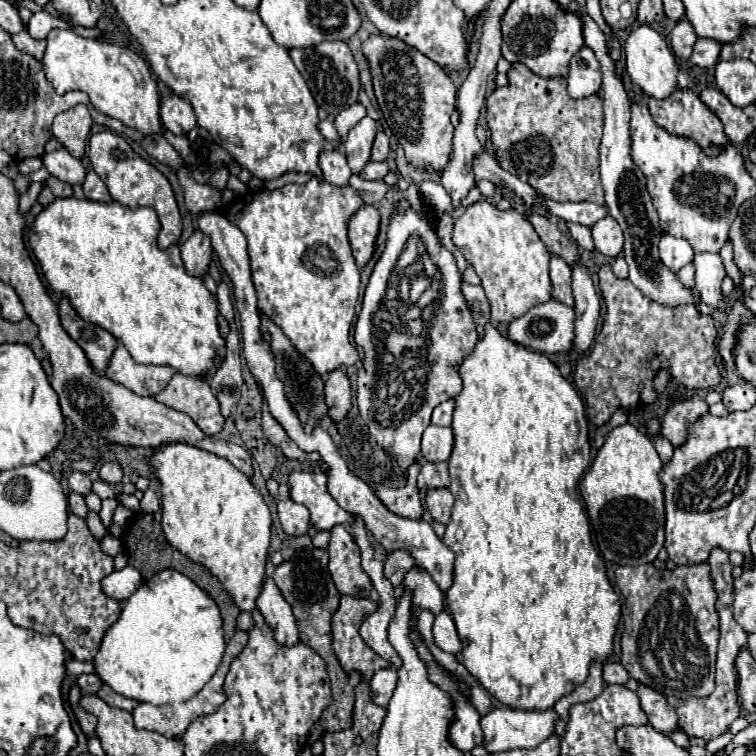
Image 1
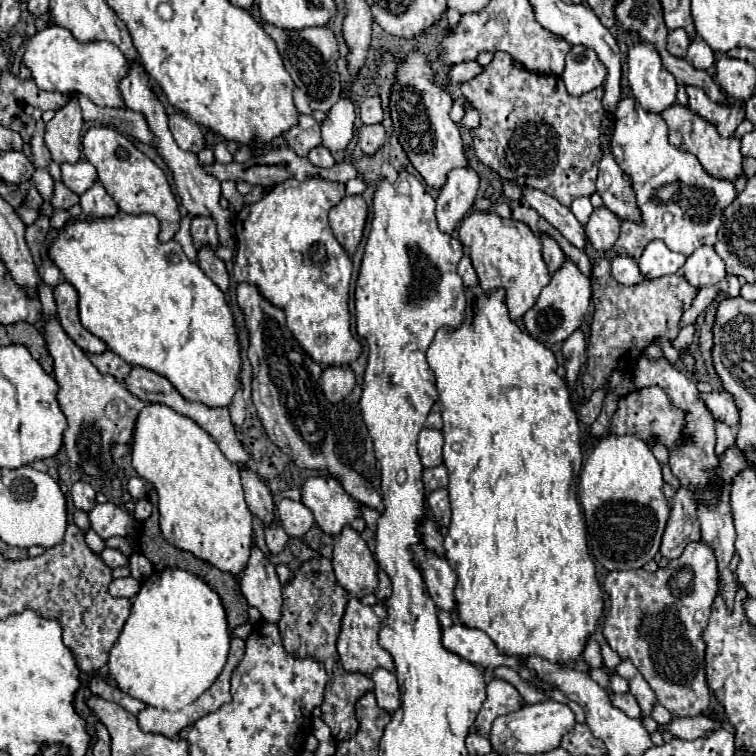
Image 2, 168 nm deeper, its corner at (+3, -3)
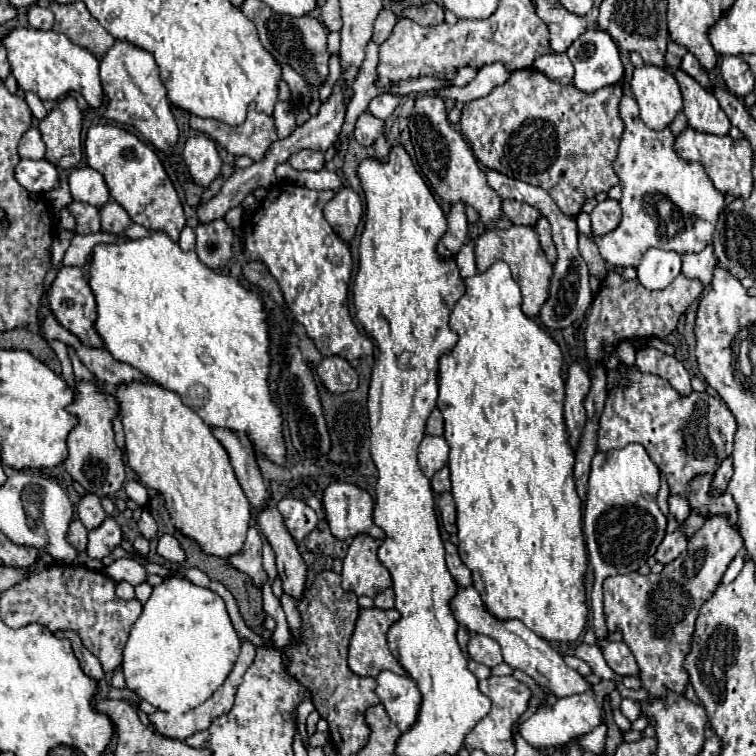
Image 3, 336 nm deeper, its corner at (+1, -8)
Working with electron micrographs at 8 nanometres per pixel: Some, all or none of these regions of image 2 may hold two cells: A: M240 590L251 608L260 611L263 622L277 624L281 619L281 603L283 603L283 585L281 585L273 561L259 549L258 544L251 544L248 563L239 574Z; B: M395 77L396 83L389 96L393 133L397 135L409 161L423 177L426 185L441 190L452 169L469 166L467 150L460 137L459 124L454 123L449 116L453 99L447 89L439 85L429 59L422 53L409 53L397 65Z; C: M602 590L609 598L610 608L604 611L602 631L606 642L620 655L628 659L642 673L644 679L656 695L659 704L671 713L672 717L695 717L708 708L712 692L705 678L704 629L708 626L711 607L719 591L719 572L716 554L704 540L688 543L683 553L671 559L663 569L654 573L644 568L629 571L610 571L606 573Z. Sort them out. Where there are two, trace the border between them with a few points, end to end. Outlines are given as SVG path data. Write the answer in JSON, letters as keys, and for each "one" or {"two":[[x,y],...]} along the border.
{"A":"one","B":"one","C":"one"}

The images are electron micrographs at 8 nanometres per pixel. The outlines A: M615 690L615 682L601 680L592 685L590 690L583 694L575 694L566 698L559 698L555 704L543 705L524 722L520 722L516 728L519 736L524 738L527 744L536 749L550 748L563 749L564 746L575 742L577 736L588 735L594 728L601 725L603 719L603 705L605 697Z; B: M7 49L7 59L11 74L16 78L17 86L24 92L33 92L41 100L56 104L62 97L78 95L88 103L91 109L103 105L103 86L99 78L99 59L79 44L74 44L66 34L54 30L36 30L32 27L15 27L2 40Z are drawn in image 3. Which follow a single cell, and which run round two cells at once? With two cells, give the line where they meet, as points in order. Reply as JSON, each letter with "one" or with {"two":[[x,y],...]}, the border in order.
{"A":"one","B":"one"}

